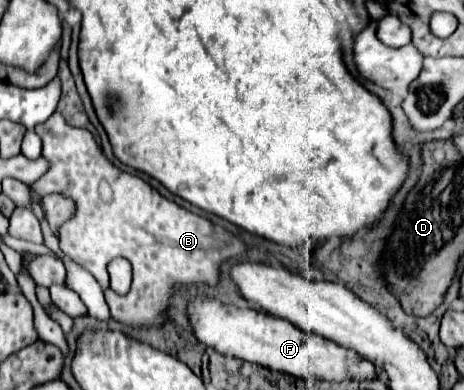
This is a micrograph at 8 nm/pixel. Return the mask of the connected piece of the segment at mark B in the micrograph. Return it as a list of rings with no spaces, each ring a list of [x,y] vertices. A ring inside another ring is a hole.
[[[54,112],[46,122],[34,126],[34,132],[42,138],[42,158],[48,160],[50,168],[46,174],[42,174],[30,188],[38,194],[38,200],[42,200],[48,194],[62,194],[66,198],[72,198],[74,202],[74,214],[58,228],[58,240],[60,250],[76,264],[80,264],[84,270],[88,270],[98,284],[104,290],[106,304],[110,306],[110,316],[130,328],[160,328],[166,322],[166,314],[170,308],[170,298],[182,288],[182,286],[218,286],[220,282],[220,264],[224,260],[230,260],[242,252],[246,252],[246,244],[230,234],[226,228],[212,224],[208,218],[202,218],[176,202],[164,198],[158,190],[154,190],[148,182],[142,178],[122,172],[116,168],[98,142],[94,140],[92,132],[86,128],[74,128],[68,126],[60,112]],[[124,256],[130,260],[134,268],[134,282],[126,296],[118,296],[110,290],[108,284],[108,272],[106,264],[116,258]]]

